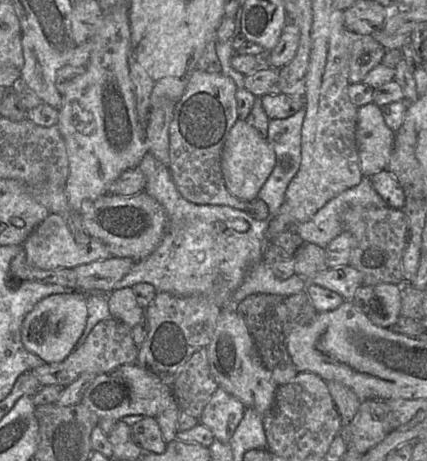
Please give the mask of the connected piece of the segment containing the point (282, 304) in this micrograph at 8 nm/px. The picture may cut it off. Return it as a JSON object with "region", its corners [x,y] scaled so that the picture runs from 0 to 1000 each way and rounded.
{"region":[[[719,629],[681,642],[590,638],[553,664],[553,675],[576,703],[642,831],[649,837],[677,831],[698,805],[674,766],[670,733],[691,709],[724,703],[742,681]]]}

